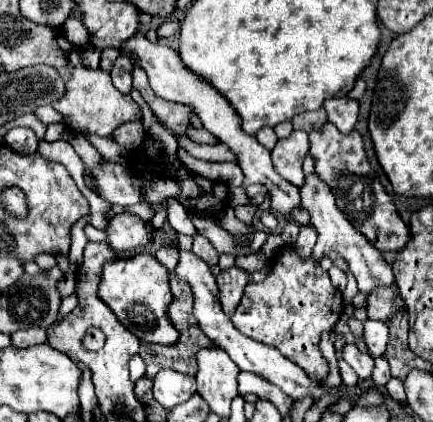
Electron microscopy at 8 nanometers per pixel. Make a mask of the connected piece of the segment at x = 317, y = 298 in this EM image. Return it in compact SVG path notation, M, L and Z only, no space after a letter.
M284 247L274 259L272 273L262 283L246 285L244 297L232 317L232 323L246 337L274 345L286 359L304 369L312 381L324 381L330 367L320 353L318 343L324 331L334 329L342 309L342 295L332 285L328 273L312 259L302 261L294 249Z

